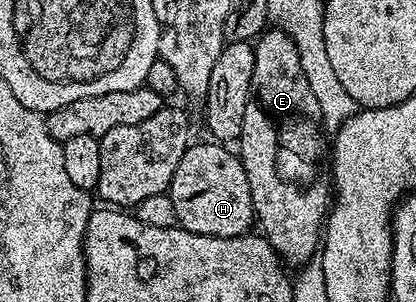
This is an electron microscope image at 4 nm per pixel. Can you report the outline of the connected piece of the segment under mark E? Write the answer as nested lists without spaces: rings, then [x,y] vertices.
[[[268,29],[254,40],[252,97],[245,105],[245,117],[237,140],[237,154],[249,177],[249,189],[255,206],[258,230],[278,253],[288,268],[302,269],[316,258],[324,237],[329,204],[333,199],[333,180],[329,170],[329,143],[323,140],[325,128],[321,117],[321,105],[309,89],[309,81],[301,70],[301,57],[297,57],[297,45],[285,32]]]

